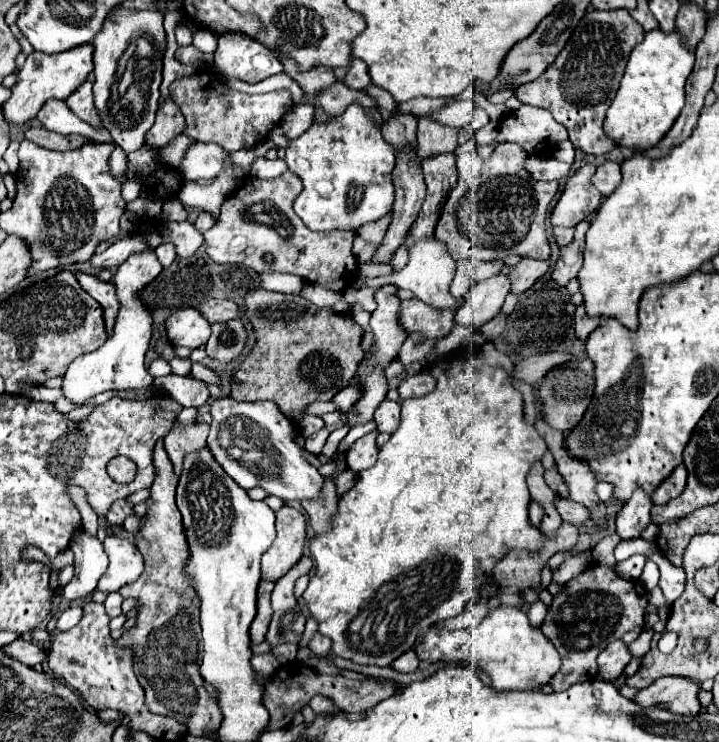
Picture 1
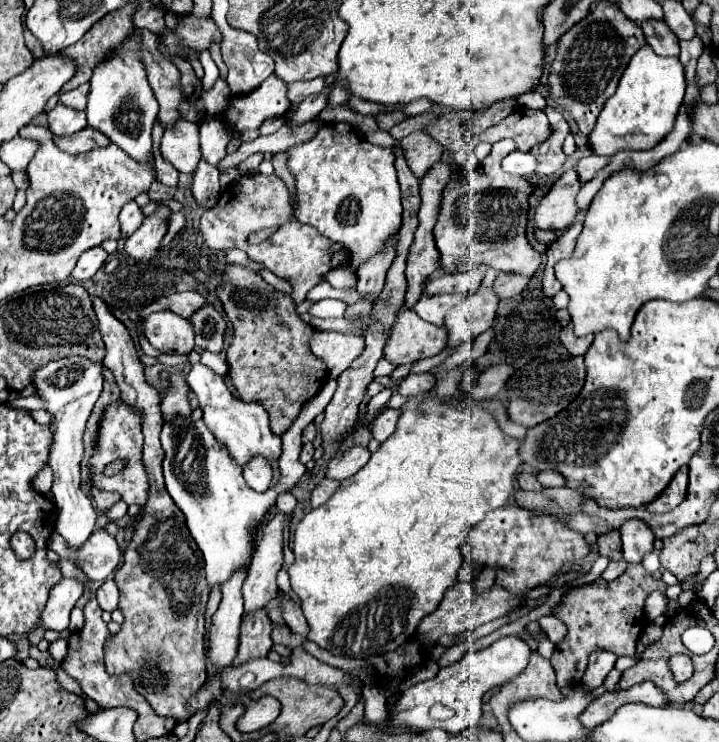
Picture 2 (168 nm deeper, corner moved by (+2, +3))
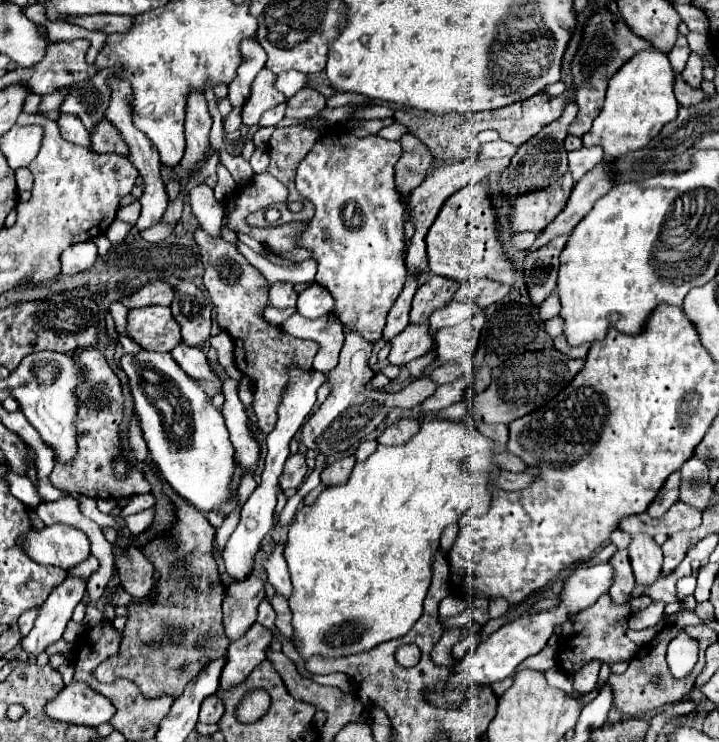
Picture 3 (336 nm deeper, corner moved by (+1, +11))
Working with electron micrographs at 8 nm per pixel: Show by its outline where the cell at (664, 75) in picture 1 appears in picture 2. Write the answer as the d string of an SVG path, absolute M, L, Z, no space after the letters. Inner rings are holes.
M640 48L628 68L622 74L622 80L616 88L616 94L606 102L598 116L598 124L588 138L590 148L596 154L612 156L620 150L650 150L654 148L674 126L674 118L680 110L686 90L684 68L678 58L658 56L652 48Z

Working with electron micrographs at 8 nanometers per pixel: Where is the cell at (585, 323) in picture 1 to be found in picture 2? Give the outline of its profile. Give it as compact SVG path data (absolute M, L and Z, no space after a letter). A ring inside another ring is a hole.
M570 322L568 326L564 326L562 332L560 332L560 340L562 340L562 344L566 346L566 350L568 350L572 356L584 354L584 352L590 348L592 338L594 338L594 334L588 334L588 336L582 336L582 338L576 336L576 334L574 334L574 328L572 328L572 322Z

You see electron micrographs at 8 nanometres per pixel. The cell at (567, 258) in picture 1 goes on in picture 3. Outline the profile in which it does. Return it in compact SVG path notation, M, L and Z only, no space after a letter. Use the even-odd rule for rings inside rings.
M569 234L551 240L545 248L531 252L523 262L523 278L527 286L527 294L533 306L539 306L557 286L557 270L559 270L559 254L565 248Z

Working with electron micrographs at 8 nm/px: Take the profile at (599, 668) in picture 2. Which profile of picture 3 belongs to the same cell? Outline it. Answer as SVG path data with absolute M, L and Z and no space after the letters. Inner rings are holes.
M587 664L581 668L581 672L573 674L573 688L579 694L589 694L597 686L597 676L599 676L599 664Z

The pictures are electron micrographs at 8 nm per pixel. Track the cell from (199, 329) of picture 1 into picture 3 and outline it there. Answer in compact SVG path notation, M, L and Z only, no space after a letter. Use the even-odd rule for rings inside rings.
M145 306L129 310L127 336L145 350L169 352L181 340L177 322L167 306Z

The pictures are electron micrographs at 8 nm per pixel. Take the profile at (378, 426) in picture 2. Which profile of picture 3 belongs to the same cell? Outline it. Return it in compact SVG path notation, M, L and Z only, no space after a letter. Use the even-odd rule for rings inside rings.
M399 420L397 424L385 428L385 432L379 436L379 442L385 444L385 446L403 446L417 432L419 432L419 422L417 420Z

